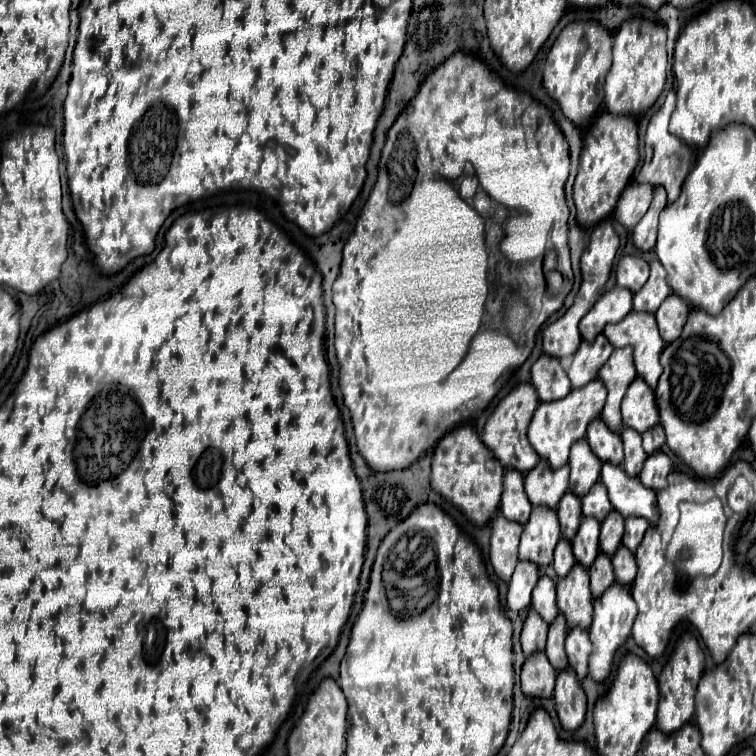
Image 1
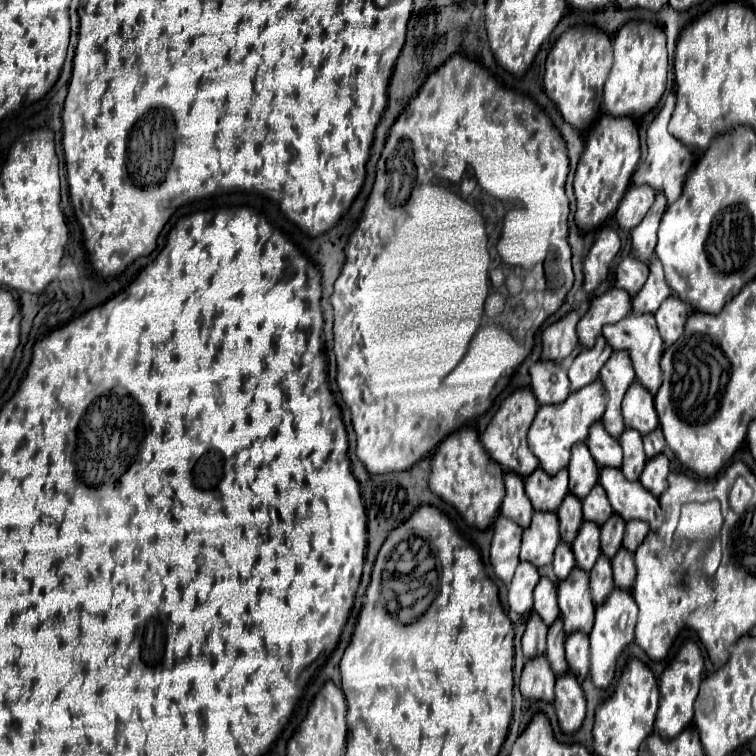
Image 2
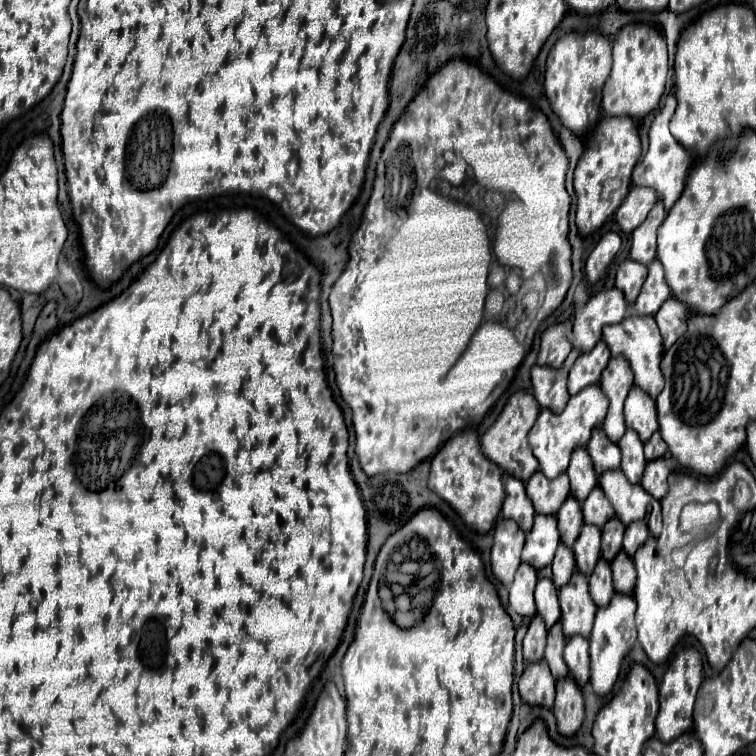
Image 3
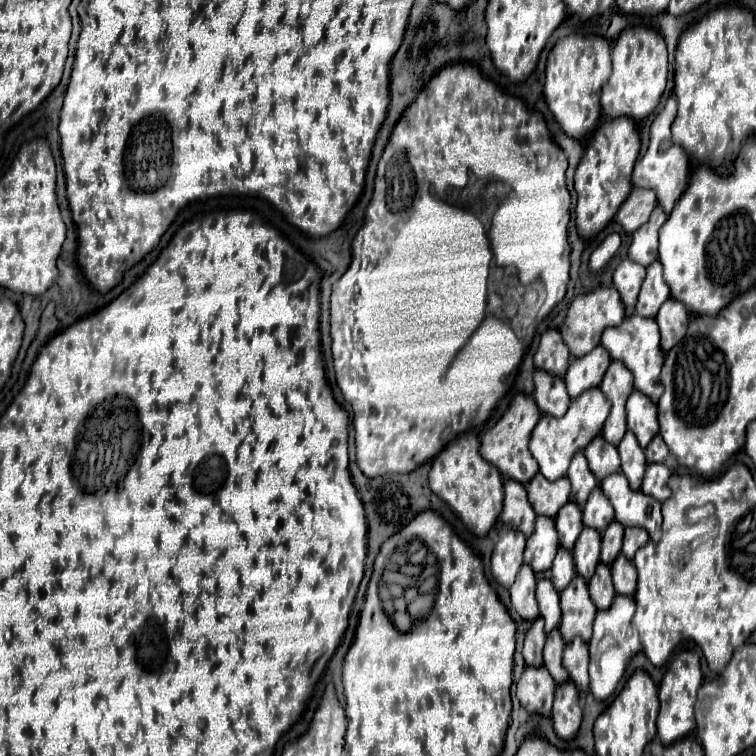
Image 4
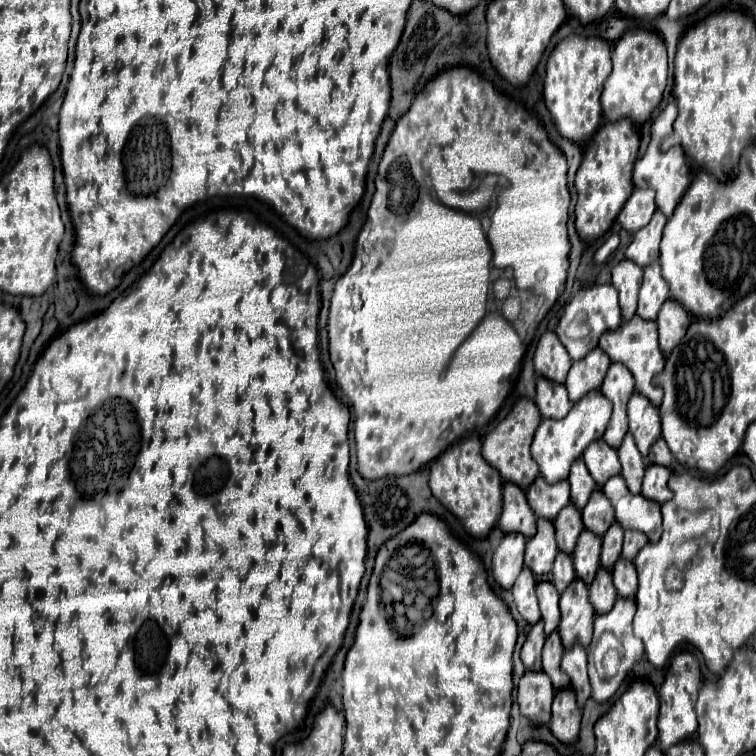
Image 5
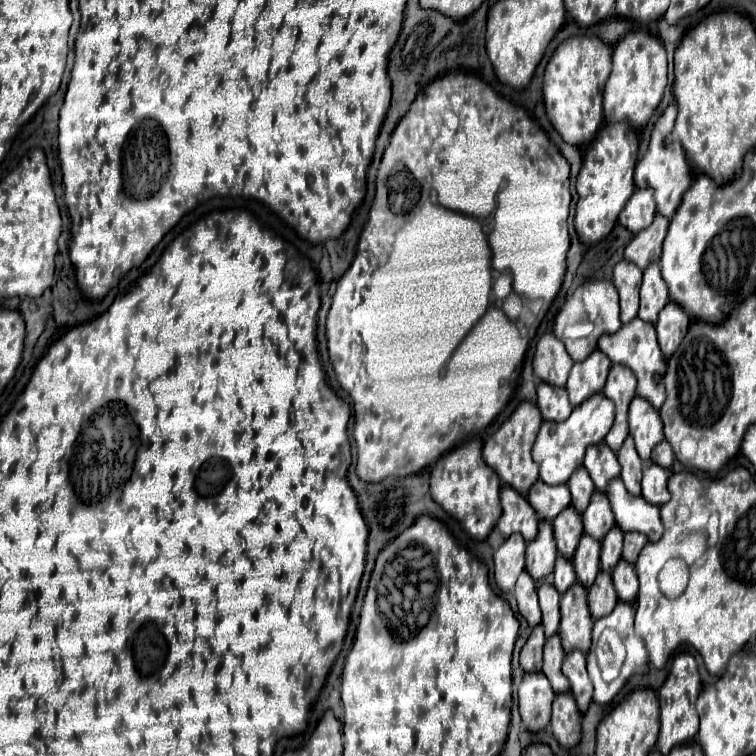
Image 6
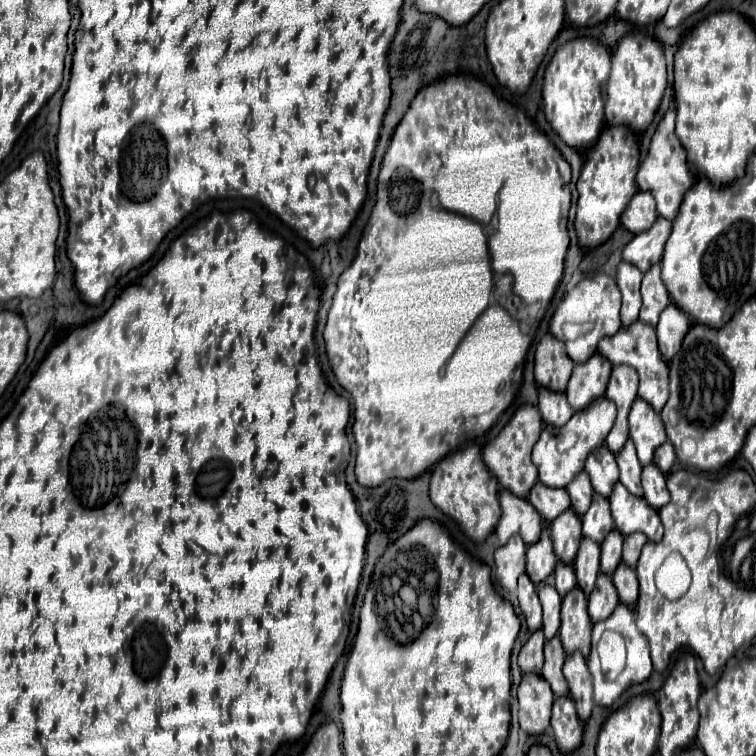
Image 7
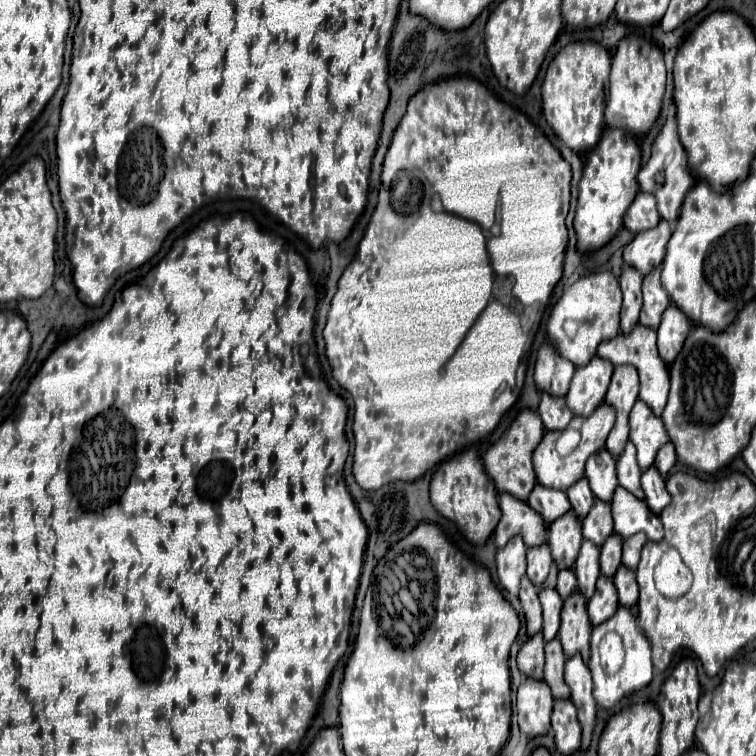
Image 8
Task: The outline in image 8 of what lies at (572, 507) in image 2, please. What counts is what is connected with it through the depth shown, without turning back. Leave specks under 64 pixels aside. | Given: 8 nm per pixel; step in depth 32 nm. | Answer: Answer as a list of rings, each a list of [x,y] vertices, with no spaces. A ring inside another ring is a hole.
[[[572,510],[548,526],[548,542],[558,568],[572,568],[582,544],[580,520]]]

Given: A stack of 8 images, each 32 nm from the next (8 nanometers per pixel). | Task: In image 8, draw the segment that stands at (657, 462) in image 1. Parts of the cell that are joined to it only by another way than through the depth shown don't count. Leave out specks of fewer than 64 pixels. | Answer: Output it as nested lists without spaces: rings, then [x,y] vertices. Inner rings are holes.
[[[650,466],[648,470],[642,472],[642,490],[646,494],[646,504],[650,506],[652,512],[660,514],[664,506],[670,504],[670,494],[666,490],[666,480],[658,472],[656,466]]]

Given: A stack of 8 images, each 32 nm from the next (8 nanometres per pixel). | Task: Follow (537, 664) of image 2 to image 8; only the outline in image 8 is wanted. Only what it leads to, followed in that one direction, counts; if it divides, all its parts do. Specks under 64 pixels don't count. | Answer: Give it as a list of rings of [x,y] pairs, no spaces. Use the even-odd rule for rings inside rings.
[[[526,676],[518,688],[518,724],[530,738],[542,736],[550,728],[554,696],[544,680]]]

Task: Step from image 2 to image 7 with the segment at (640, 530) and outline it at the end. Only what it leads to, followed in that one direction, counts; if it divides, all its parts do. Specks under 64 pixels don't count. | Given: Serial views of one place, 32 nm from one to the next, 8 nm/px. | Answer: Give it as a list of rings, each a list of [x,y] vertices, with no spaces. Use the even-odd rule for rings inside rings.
[[[640,532],[624,536],[624,552],[622,552],[622,560],[624,560],[626,564],[632,564],[632,568],[636,566],[638,556],[640,556],[640,550],[642,550],[642,546],[646,544],[646,540],[648,540],[648,538],[646,538],[644,534],[640,534]]]

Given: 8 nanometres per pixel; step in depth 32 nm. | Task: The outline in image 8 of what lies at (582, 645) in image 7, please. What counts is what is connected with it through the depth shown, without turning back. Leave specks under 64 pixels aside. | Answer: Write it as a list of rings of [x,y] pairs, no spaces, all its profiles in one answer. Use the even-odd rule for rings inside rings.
[[[574,592],[564,600],[562,608],[562,624],[558,638],[562,642],[564,654],[570,658],[576,652],[582,654],[584,660],[590,656],[590,634],[592,634],[592,624],[586,612],[586,598],[582,592]]]

